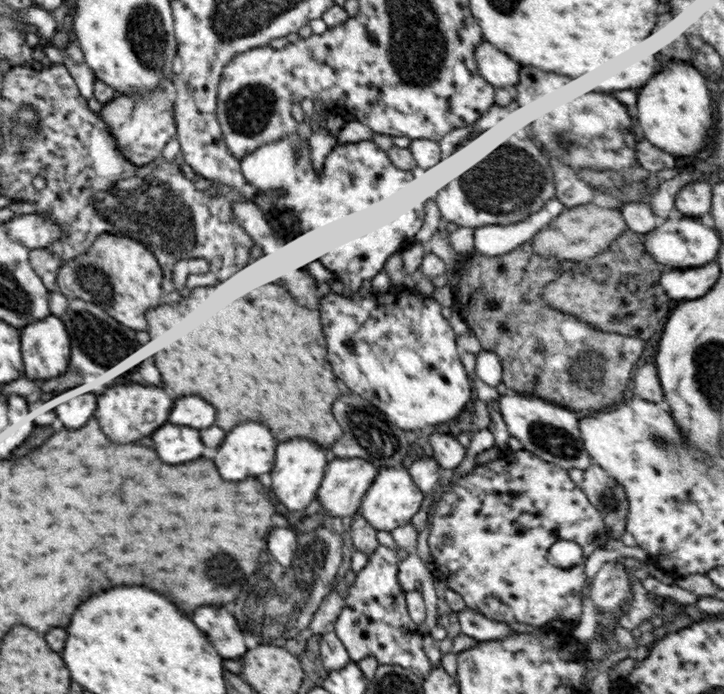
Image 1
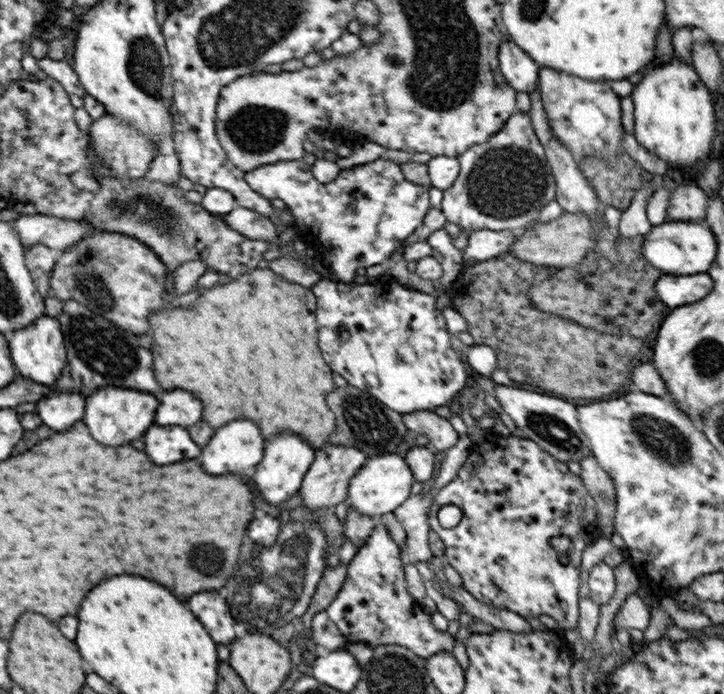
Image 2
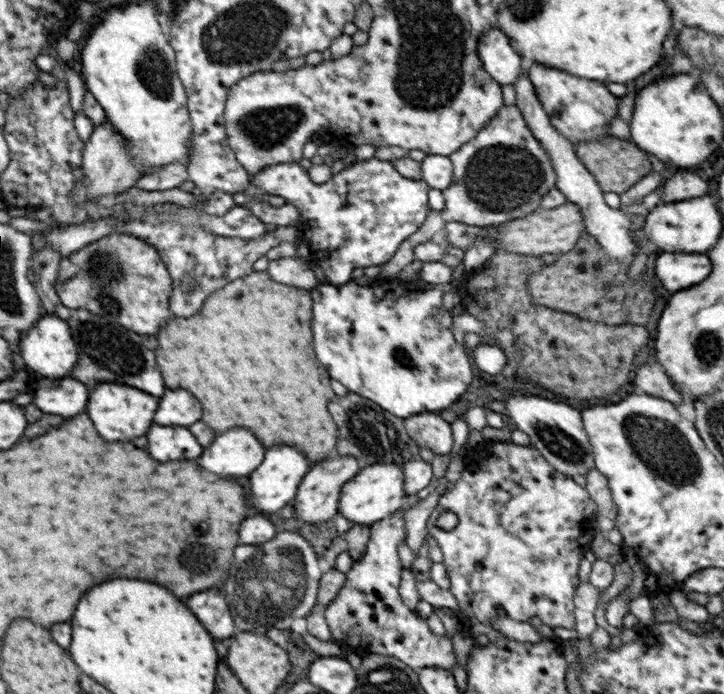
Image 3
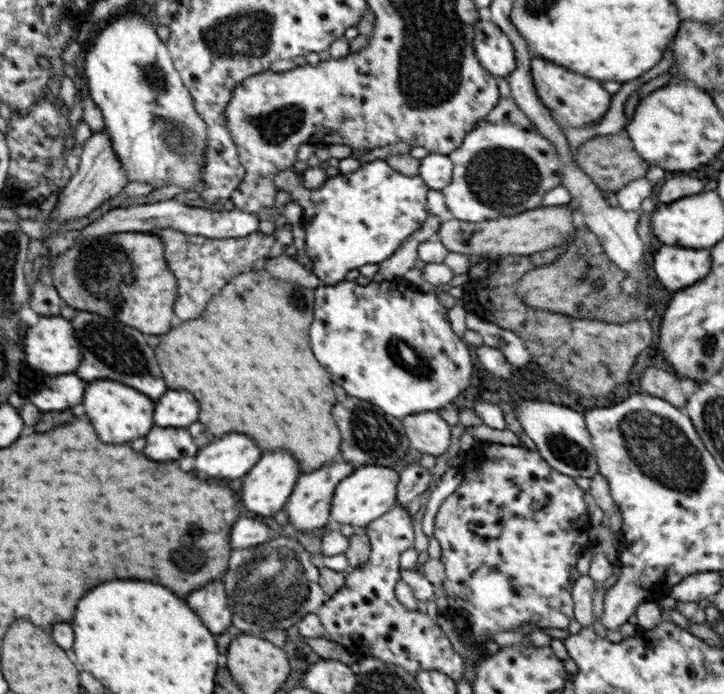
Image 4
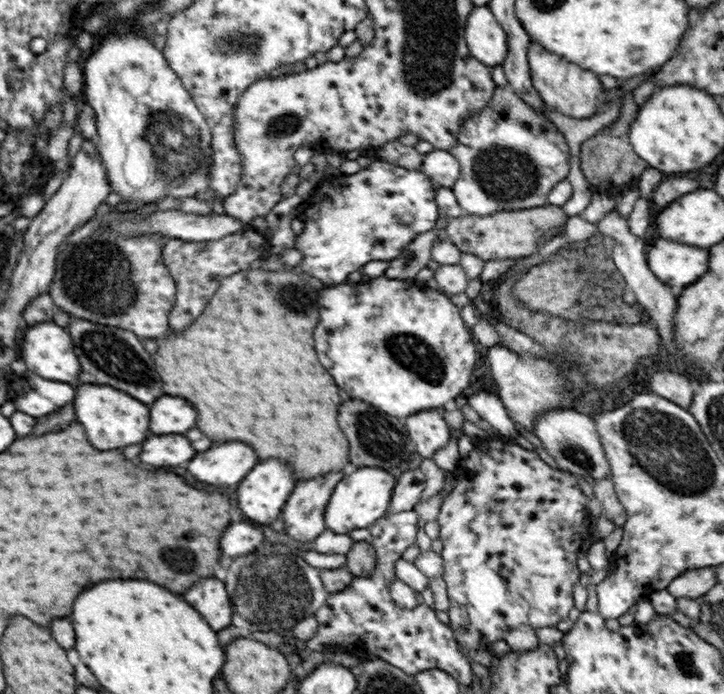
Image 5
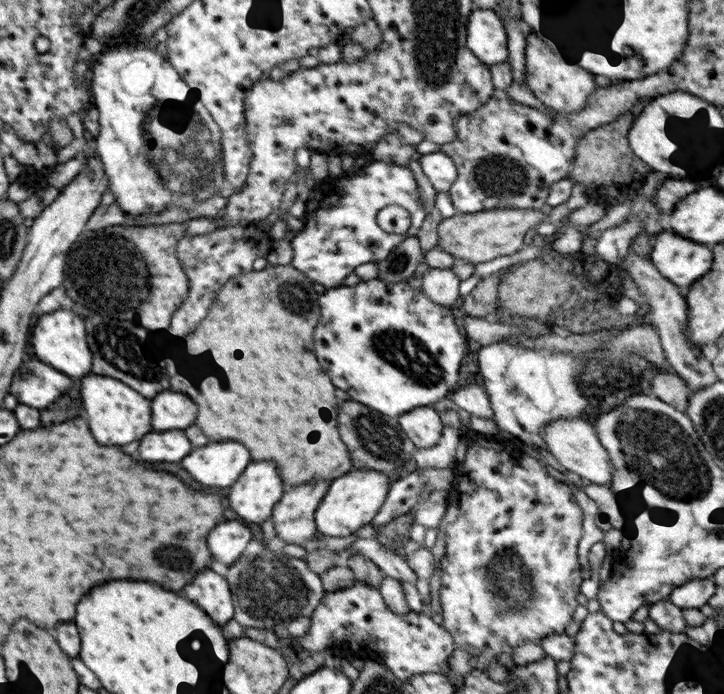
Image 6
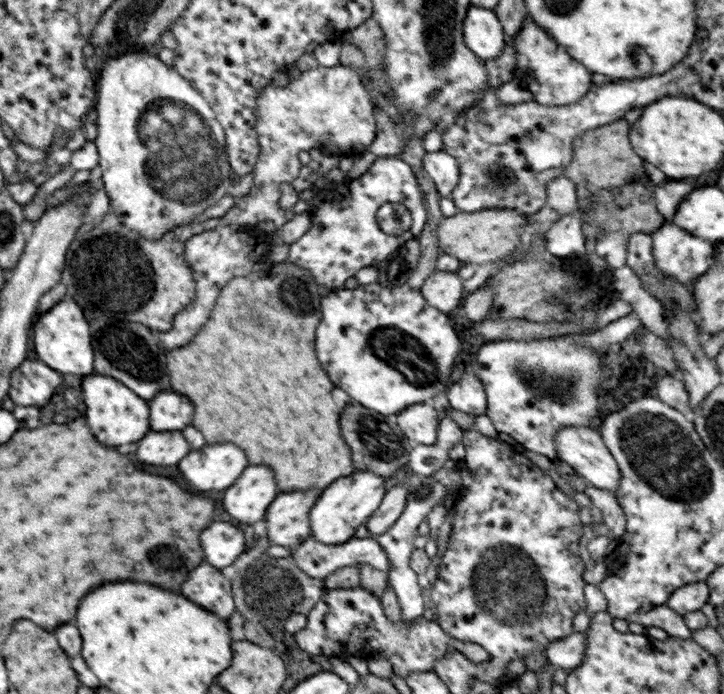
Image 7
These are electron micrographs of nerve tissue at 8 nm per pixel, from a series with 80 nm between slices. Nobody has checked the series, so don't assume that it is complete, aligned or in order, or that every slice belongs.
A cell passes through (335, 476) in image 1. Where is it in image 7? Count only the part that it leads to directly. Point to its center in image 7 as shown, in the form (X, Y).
(289, 523)

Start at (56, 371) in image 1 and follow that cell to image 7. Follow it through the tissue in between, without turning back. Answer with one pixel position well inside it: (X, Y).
(62, 338)

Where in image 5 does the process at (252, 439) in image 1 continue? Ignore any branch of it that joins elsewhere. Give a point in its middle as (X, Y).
(226, 465)

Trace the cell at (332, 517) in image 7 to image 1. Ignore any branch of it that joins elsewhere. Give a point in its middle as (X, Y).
(394, 499)

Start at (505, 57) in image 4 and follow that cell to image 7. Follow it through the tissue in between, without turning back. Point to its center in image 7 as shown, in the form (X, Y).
(483, 33)

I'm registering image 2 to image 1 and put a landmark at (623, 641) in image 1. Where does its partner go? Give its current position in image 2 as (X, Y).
(613, 648)

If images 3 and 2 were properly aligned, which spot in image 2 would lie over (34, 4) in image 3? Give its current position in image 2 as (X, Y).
(31, 7)

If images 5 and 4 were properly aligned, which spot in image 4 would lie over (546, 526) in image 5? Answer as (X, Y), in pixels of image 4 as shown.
(544, 529)

